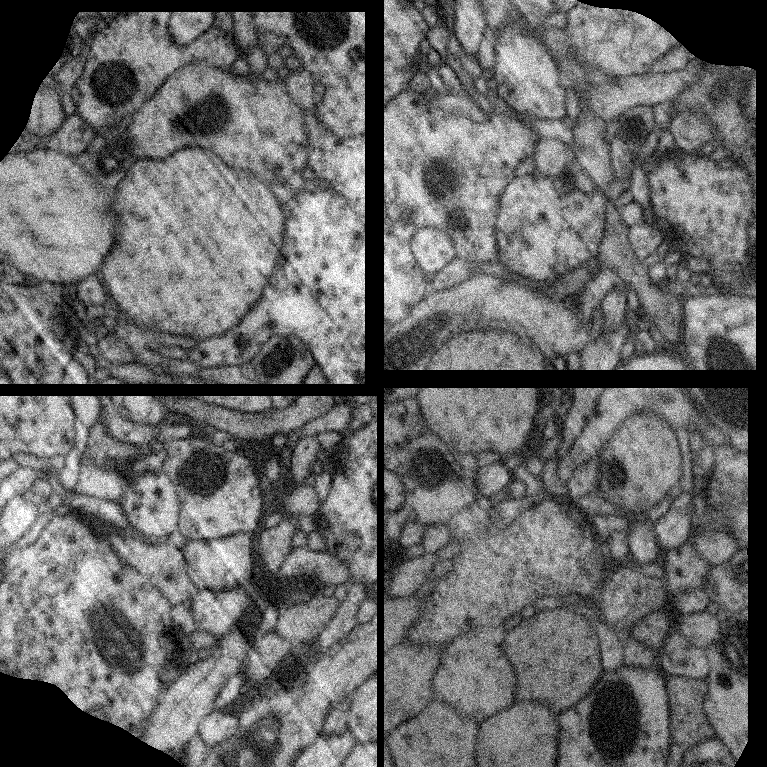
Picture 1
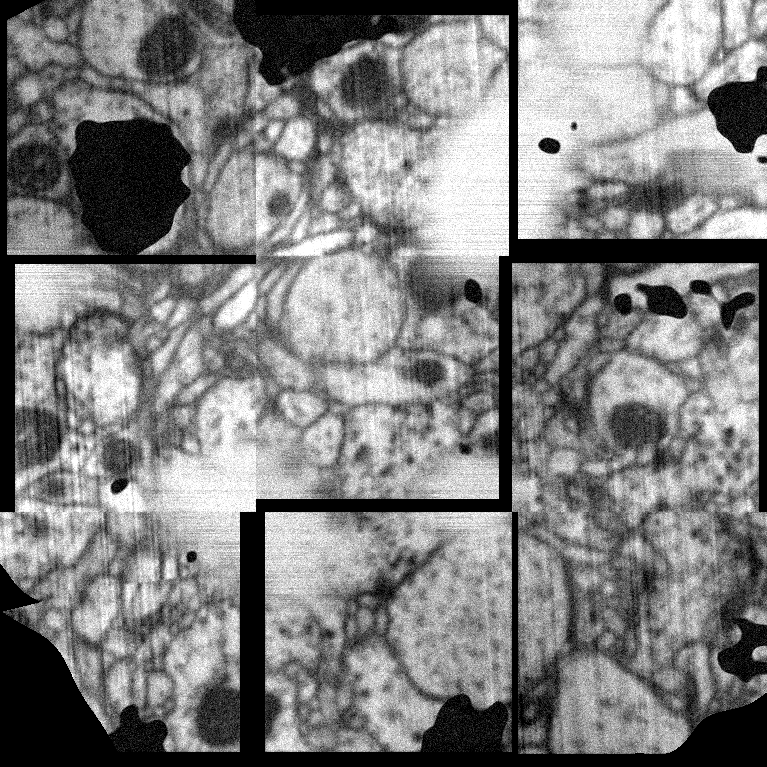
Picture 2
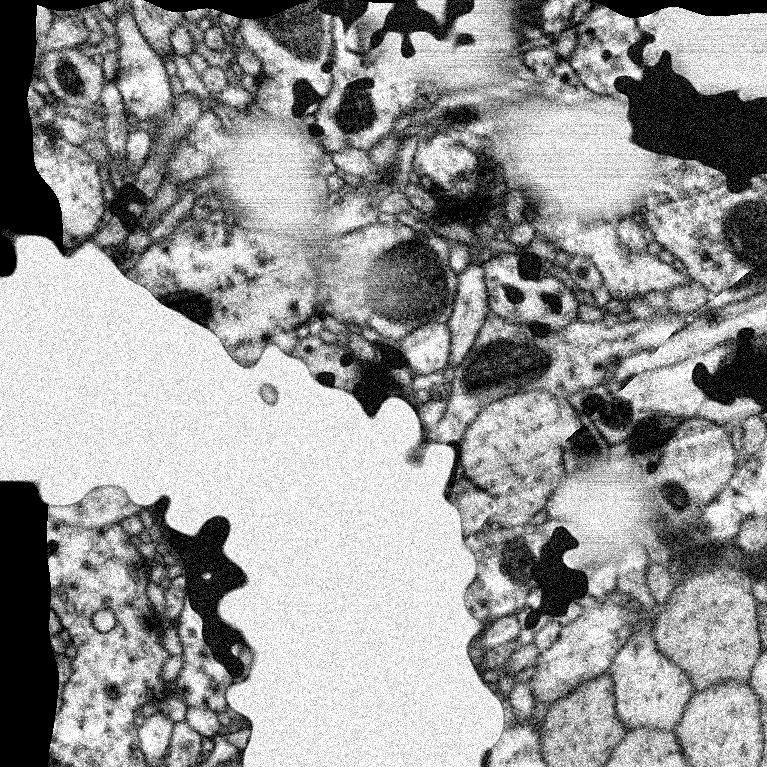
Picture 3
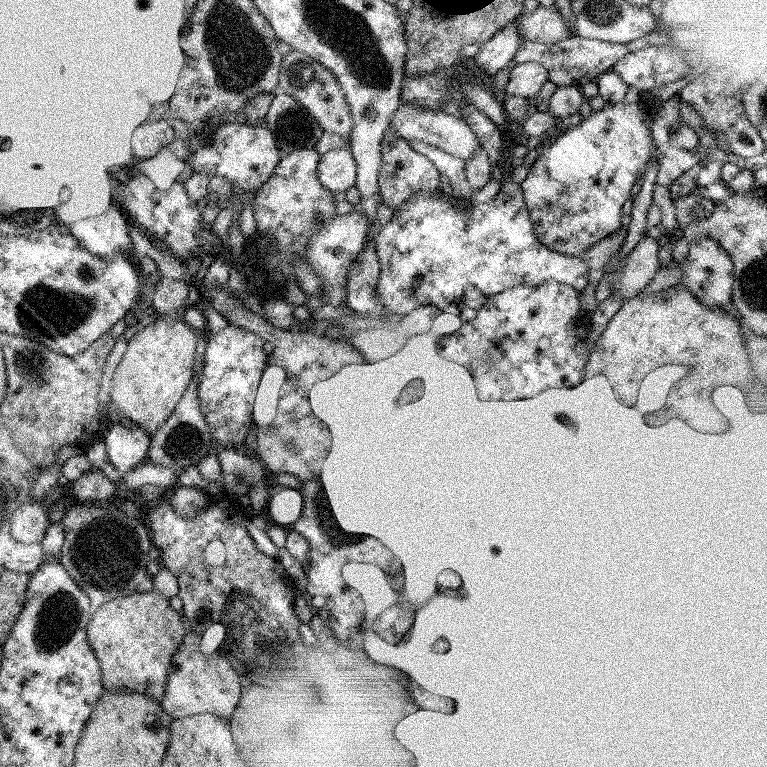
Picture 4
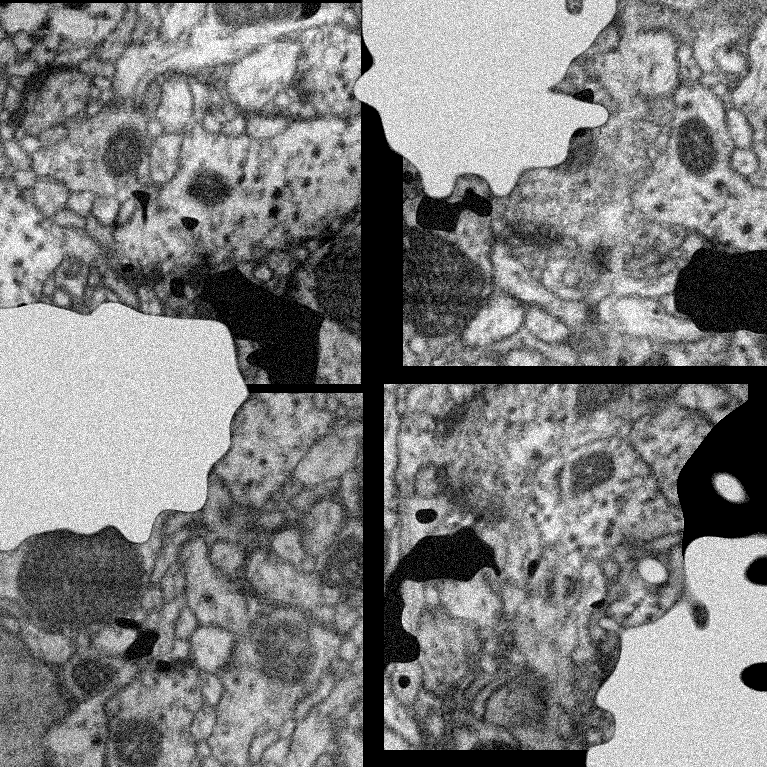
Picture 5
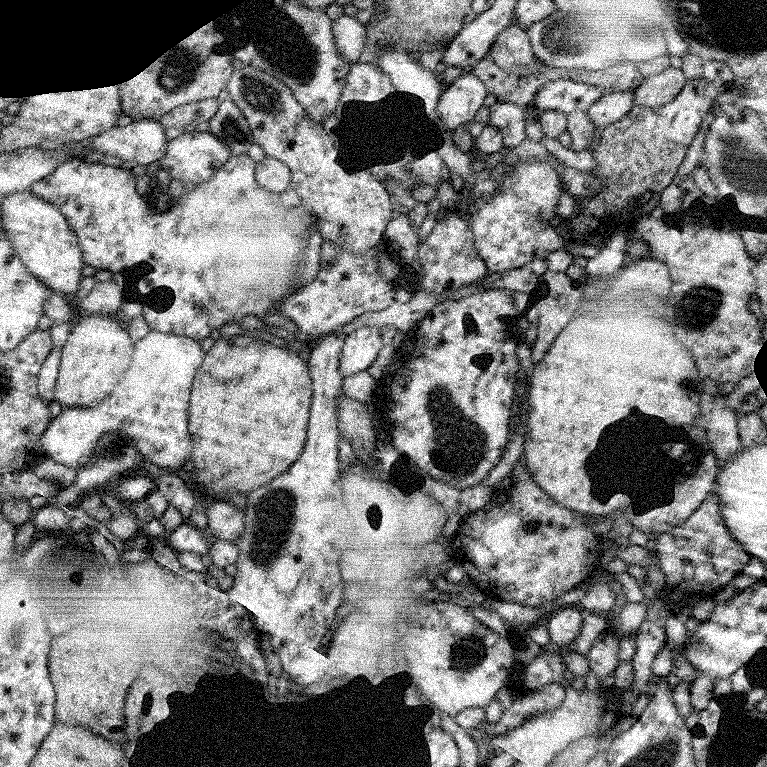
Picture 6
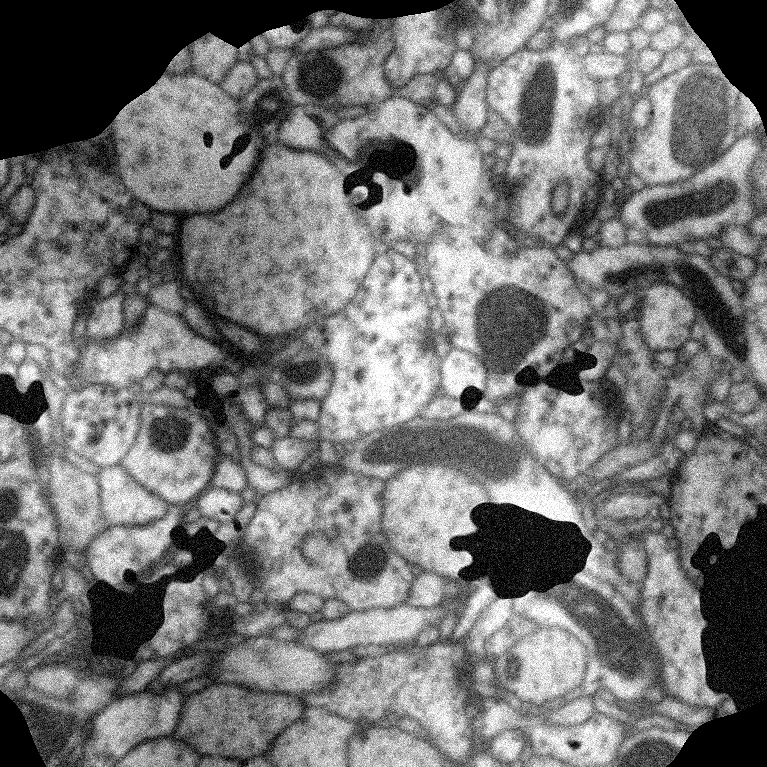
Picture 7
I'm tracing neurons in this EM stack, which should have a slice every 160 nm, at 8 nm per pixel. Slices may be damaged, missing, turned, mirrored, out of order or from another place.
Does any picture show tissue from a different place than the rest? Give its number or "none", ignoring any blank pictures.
5

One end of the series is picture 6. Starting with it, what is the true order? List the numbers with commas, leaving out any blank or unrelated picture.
6, 4, 2, 1, 7, 3

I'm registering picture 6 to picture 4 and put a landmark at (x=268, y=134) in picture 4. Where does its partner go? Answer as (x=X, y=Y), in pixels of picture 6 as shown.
(x=210, y=145)

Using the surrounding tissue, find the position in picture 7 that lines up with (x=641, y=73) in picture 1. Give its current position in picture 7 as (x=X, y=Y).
(x=766, y=356)

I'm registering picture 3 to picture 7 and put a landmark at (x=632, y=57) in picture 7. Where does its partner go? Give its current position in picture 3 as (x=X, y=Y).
(x=203, y=52)

